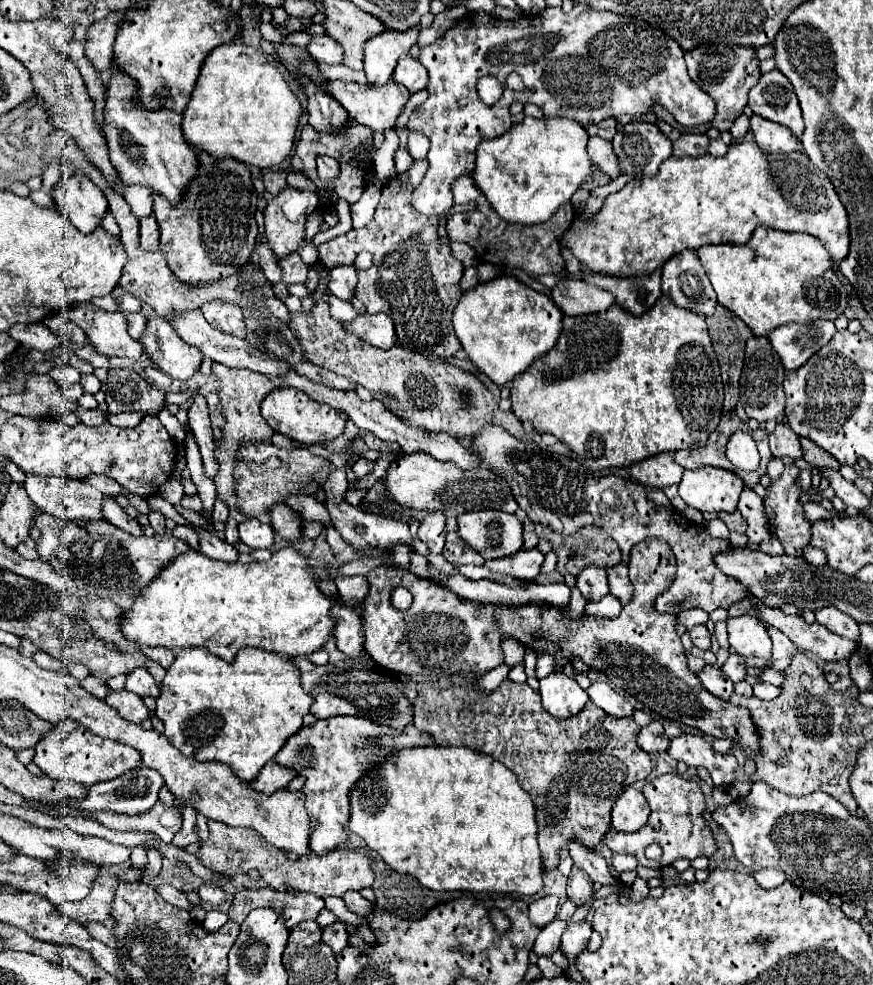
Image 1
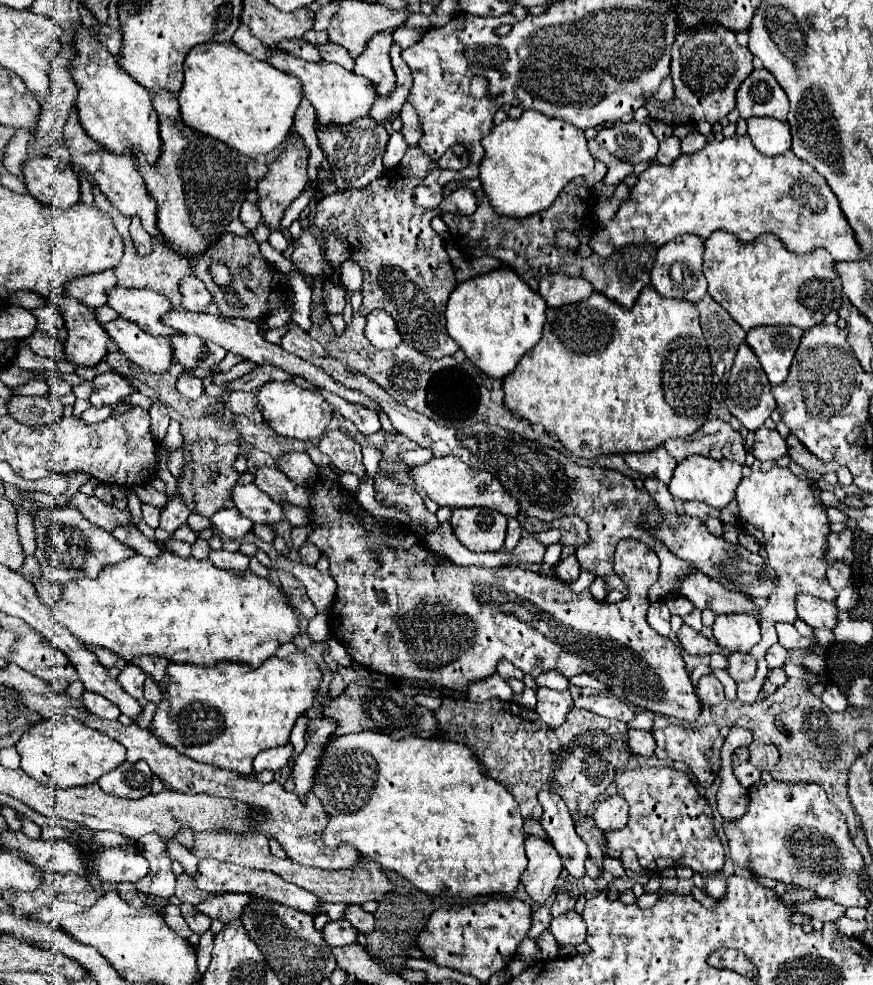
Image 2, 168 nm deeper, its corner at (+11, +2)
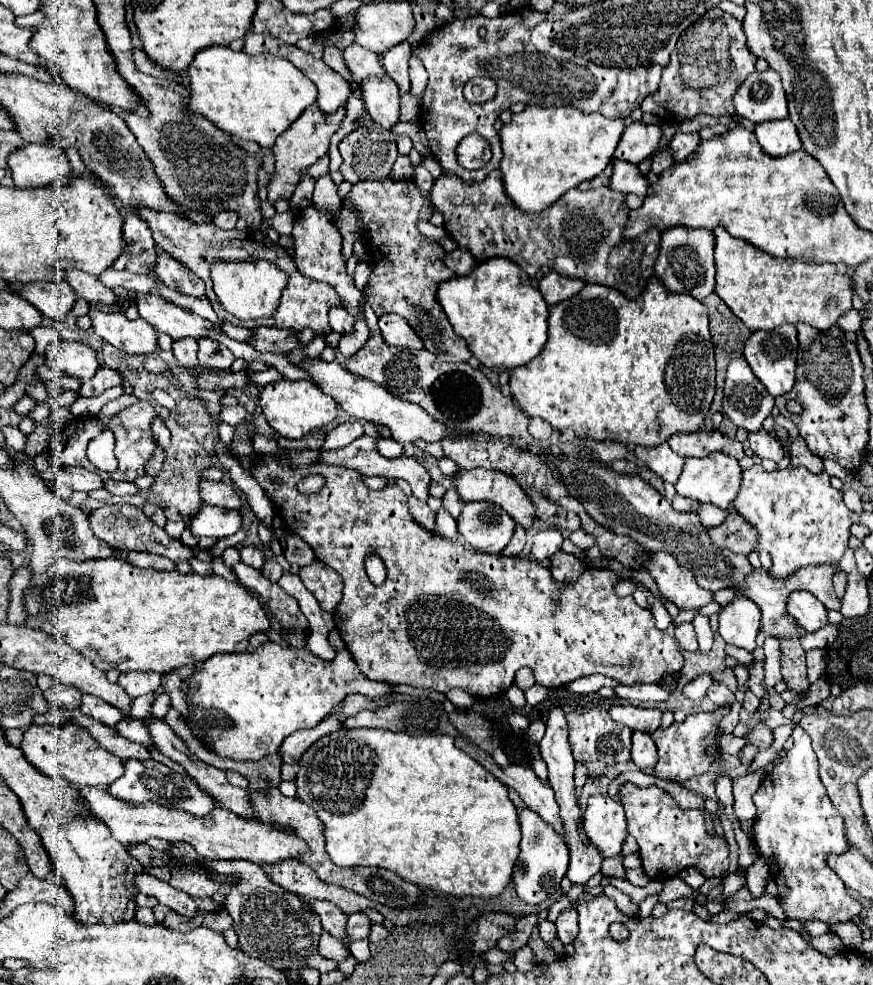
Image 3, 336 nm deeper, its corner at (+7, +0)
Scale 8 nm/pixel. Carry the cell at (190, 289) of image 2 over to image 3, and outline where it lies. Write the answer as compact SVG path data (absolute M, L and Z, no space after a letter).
M161 252L157 258L157 276L163 280L165 286L169 286L175 292L195 298L201 298L205 294L203 280L165 252Z

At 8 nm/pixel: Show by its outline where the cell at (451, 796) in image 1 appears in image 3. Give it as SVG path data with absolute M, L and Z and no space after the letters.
M359 728L359 730L337 730L333 734L327 734L319 738L301 758L299 758L301 770L297 774L297 796L303 798L305 804L309 804L317 818L323 822L323 836L327 840L327 854L337 866L379 866L387 868L395 874L399 874L403 880L413 882L417 886L427 886L431 890L455 896L455 898L497 898L511 882L513 866L519 858L519 840L521 840L521 828L519 828L519 816L513 806L513 802L507 796L507 788L489 774L477 760L467 756L463 750L455 746L455 740L451 736L435 734L435 736L409 736L409 734L395 734L389 730L379 728Z

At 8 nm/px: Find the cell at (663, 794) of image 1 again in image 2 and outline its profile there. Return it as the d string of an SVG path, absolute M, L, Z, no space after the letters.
M633 768L615 780L617 792L629 804L629 822L623 830L605 834L611 850L635 850L639 864L649 872L663 872L673 866L689 866L697 874L715 874L725 864L723 844L713 828L713 810L699 796L685 772L675 768Z

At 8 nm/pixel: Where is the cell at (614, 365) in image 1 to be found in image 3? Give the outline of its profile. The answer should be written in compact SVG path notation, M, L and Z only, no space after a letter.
M655 276L649 280L649 294L643 292L637 300L627 300L615 288L607 288L607 286L599 286L599 284L587 284L577 296L549 308L549 340L547 340L547 344L543 346L543 350L537 358L533 358L529 364L519 366L511 372L509 386L511 386L511 394L513 394L515 402L519 404L519 408L525 414L539 416L539 418L547 420L559 432L571 428L575 432L575 436L581 440L585 440L585 438L595 440L595 442L609 440L609 442L635 444L635 446L641 444L641 446L651 448L651 446L659 446L659 444L667 442L675 434L683 434L683 432L691 434L691 432L699 430L699 426L703 424L705 416L709 414L713 394L715 394L715 354L713 354L711 336L709 336L707 308L699 300L695 300L687 294L667 292L665 286Z

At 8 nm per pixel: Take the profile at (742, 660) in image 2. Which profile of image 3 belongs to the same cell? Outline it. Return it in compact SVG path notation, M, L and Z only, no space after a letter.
M757 648L753 652L753 662L747 666L749 670L749 690L757 696L757 698L763 698L765 694L765 688L763 688L763 650Z

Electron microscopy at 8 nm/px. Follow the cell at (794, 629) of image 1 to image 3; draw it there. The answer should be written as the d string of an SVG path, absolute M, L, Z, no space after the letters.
M651 552L647 570L655 578L661 594L681 610L697 610L715 600L713 592L703 590L691 570L681 566L667 552Z

